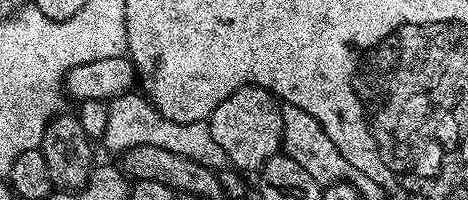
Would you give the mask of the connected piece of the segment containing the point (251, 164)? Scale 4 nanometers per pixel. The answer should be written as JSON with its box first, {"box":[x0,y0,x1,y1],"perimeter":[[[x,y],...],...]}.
{"box":[209,86,283,172],"perimeter":[[[242,86],[229,100],[217,104],[209,125],[213,140],[225,148],[228,163],[240,172],[258,172],[280,153],[283,144],[283,112],[274,94],[260,86]]]}

